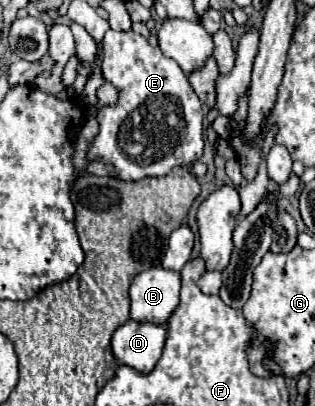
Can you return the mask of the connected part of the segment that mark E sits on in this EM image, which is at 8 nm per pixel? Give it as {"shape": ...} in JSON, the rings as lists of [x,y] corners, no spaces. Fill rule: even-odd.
{"shape":[[[107,30],[103,38],[105,56],[103,56],[103,76],[119,88],[117,106],[107,106],[99,110],[99,134],[89,148],[89,160],[111,162],[121,180],[143,180],[149,176],[165,176],[175,166],[187,166],[201,158],[203,154],[203,104],[195,96],[187,76],[167,58],[157,46],[149,46],[147,38],[129,32]]]}

